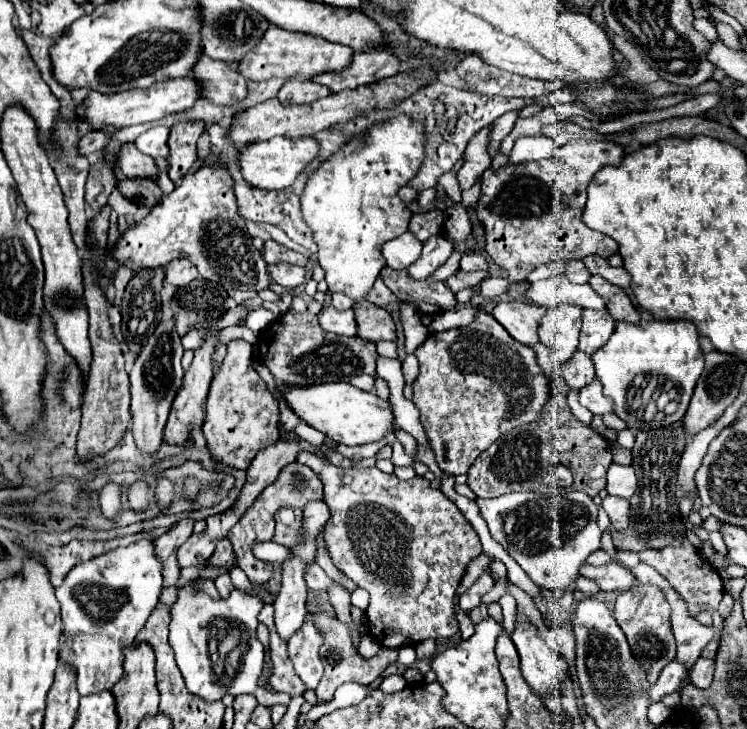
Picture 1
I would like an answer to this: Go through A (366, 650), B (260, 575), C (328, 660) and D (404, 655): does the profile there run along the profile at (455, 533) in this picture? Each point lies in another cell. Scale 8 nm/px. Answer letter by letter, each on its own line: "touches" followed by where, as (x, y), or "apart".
A: touches (375, 640)
B: touches (315, 473)
C: touches (389, 647)
D: touches (405, 645)

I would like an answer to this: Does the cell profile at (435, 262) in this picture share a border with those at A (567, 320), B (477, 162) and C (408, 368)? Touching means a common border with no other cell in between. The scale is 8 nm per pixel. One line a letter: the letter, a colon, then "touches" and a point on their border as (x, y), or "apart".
A: apart
B: apart
C: apart

